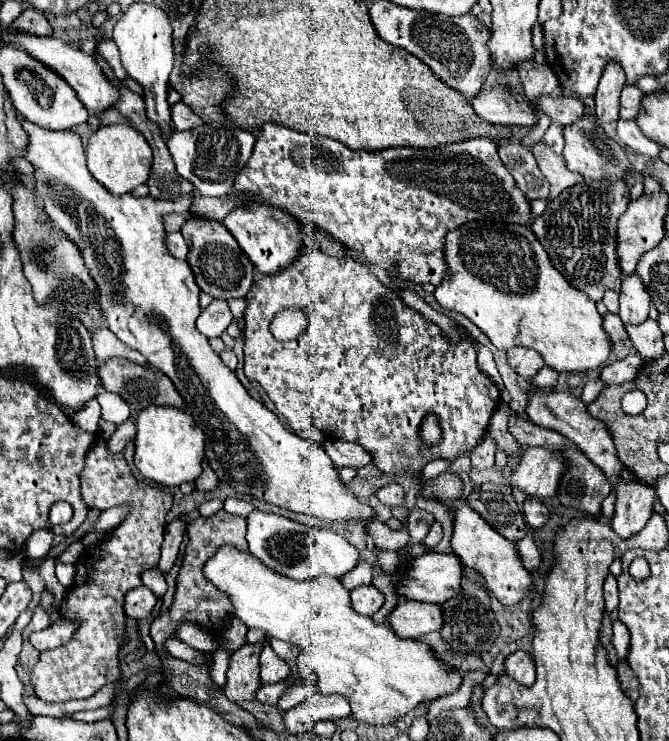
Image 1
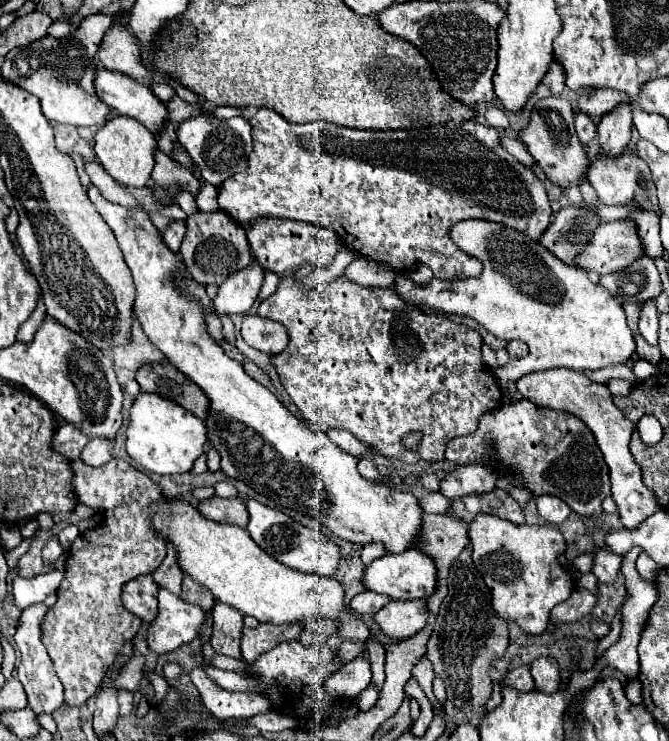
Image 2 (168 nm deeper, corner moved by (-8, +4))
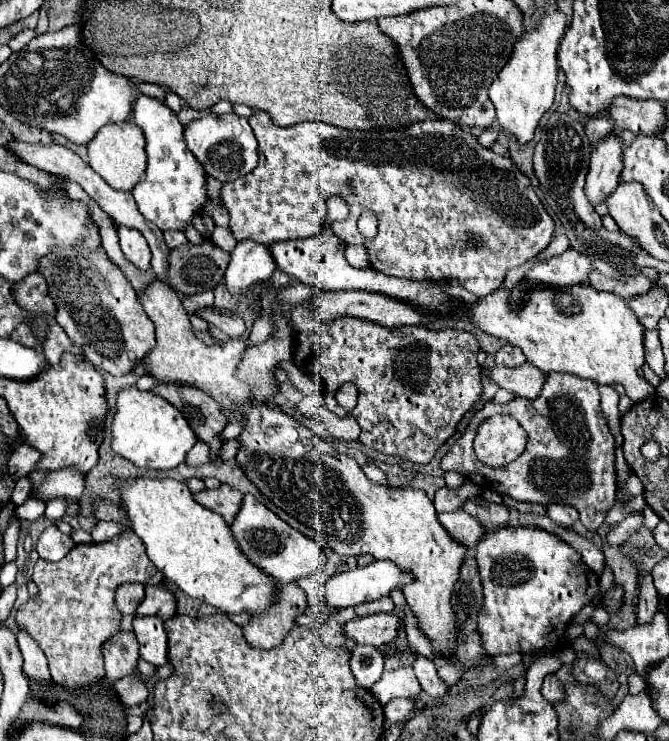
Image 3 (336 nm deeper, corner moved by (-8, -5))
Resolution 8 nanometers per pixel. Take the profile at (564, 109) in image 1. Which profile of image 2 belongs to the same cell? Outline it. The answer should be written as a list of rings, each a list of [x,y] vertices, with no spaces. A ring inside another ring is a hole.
[[[590,90],[590,92],[586,92],[586,94],[580,96],[578,108],[580,108],[580,112],[584,112],[586,116],[592,116],[592,120],[598,124],[600,118],[602,118],[606,112],[610,112],[614,106],[618,106],[620,102],[632,102],[632,98],[620,96],[620,92]]]

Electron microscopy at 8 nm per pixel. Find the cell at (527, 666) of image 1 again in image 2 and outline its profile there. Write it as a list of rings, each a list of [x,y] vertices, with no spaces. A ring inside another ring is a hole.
[[[536,658],[530,662],[530,674],[540,692],[554,692],[560,686],[560,668],[554,658]]]

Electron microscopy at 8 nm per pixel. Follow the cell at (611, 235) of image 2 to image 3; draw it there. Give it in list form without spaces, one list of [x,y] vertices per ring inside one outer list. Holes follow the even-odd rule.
[[[568,249],[566,253],[562,253],[558,257],[552,257],[548,261],[536,263],[526,273],[522,283],[516,289],[512,289],[512,299],[510,299],[508,307],[512,311],[522,309],[526,293],[532,287],[546,287],[546,285],[566,287],[566,285],[582,283],[582,281],[588,279],[588,273],[592,269],[594,269],[592,261],[588,261],[588,257],[584,257],[582,253],[578,253],[574,249]]]

